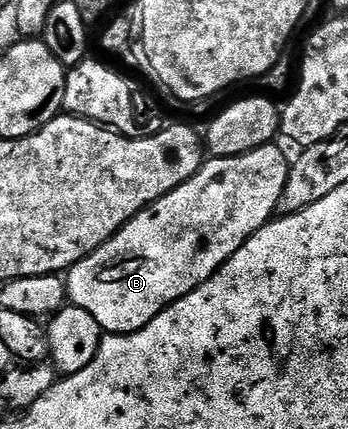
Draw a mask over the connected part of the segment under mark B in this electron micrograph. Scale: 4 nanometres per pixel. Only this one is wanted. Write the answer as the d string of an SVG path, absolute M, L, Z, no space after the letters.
M261 145L242 156L210 157L192 179L140 211L115 237L71 267L64 277L69 304L88 311L100 323L103 334L139 333L169 305L212 279L214 272L277 212L291 166L289 156L277 145Z

